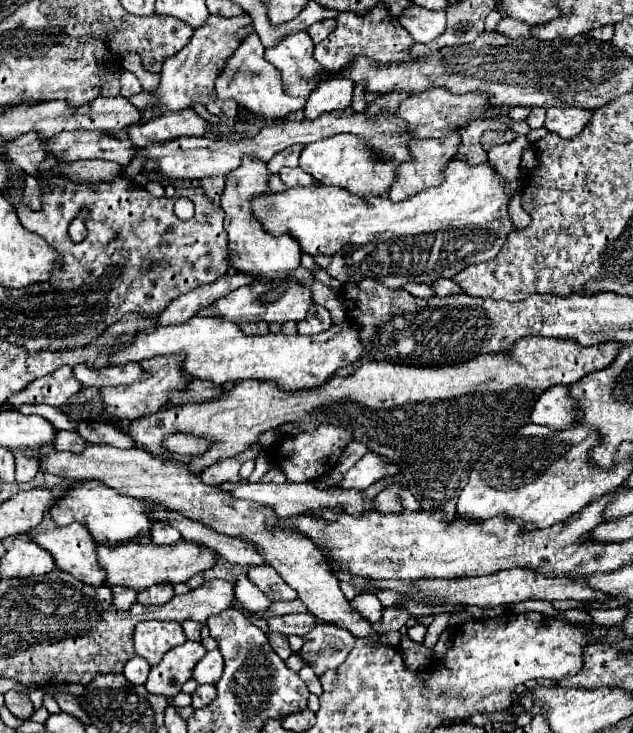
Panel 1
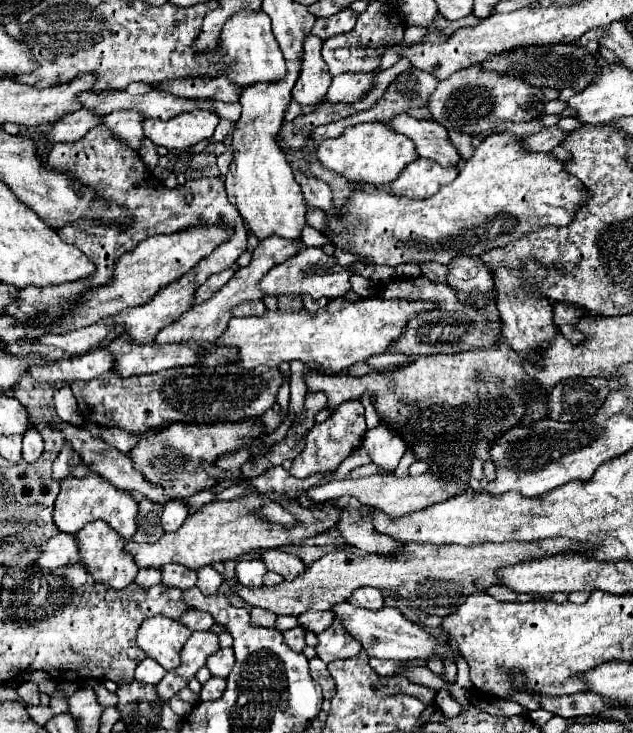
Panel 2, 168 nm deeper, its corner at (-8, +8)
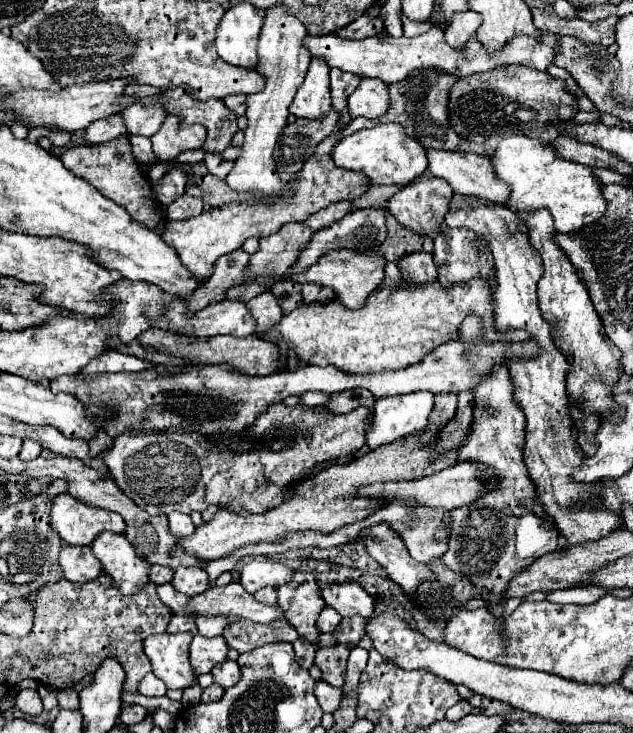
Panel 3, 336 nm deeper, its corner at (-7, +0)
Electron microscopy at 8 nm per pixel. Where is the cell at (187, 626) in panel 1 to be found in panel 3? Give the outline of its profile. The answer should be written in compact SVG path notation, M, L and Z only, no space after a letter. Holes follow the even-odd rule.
M172 616L170 622L168 622L168 628L166 632L170 634L176 634L176 632L190 632L190 634L196 634L196 624L194 624L194 618L192 616Z

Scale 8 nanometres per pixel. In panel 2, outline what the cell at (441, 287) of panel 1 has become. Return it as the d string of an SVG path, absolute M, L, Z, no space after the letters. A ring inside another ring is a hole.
M425 264L425 266L421 266L421 272L423 272L423 276L427 276L433 282L447 284L447 274L449 274L449 268L447 266L441 266L441 264Z

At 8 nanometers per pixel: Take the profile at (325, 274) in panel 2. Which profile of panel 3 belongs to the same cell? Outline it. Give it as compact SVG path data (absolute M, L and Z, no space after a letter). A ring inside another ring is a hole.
M330 250L326 252L314 266L310 266L306 272L292 276L294 282L306 284L306 282L314 282L314 284L322 284L322 286L330 286L334 288L336 296L342 300L342 304L346 308L362 308L368 300L368 296L378 290L378 286L384 280L384 268L386 268L386 258L376 252L376 250Z

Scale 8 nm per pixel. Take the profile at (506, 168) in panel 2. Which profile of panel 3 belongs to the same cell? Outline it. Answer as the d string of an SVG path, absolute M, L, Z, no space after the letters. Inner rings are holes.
M508 136L500 142L492 156L496 176L512 186L508 206L516 212L534 212L548 208L554 216L556 232L576 232L596 222L606 212L602 184L590 166L564 160L554 152L552 144L528 136Z

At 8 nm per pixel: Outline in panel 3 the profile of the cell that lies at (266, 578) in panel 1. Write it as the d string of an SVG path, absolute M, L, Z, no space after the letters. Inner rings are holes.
M262 588L260 592L254 594L254 598L262 604L268 604L268 606L276 606L276 588Z

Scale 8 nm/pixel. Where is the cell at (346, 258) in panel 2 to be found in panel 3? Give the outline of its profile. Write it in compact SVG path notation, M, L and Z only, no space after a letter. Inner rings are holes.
M334 202L334 204L326 206L324 210L312 214L312 216L306 220L306 224L312 228L312 232L318 232L320 228L326 228L326 226L330 226L332 222L344 218L350 210L352 210L352 204L350 204L350 202Z

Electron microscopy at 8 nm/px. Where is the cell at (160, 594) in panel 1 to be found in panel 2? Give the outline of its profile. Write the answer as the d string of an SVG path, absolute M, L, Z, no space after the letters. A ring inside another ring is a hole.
M165 564L165 568L161 568L161 584L169 586L169 588L193 588L197 582L197 574L195 570L189 568L181 568L181 564Z

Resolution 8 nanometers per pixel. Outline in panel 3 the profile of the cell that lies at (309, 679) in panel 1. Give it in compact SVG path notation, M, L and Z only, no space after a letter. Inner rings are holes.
M318 680L318 682L316 682L316 698L318 698L322 710L332 714L332 712L340 706L342 690L340 690L340 688L334 688L334 686L330 686L330 684L326 684L324 680Z

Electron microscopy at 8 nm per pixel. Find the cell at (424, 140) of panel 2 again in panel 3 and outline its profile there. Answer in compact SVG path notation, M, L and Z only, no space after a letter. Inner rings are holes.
M428 150L428 170L436 176L446 180L454 192L458 194L468 194L468 196L478 196L484 200L492 200L498 204L508 202L508 184L496 178L492 170L492 162L488 156L478 156L478 154L464 154L464 152L444 152L444 150Z

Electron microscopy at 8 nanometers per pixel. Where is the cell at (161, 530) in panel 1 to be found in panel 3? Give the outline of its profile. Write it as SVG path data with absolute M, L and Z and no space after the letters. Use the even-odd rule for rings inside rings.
M170 512L168 514L168 520L170 520L170 530L172 534L176 534L178 538L184 538L184 536L190 536L196 526L192 522L192 518L188 514L182 514L182 512Z

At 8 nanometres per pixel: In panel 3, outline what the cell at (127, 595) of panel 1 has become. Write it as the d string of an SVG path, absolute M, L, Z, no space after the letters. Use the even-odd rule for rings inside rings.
M152 566L150 568L150 582L154 584L166 584L174 576L174 570L168 566Z

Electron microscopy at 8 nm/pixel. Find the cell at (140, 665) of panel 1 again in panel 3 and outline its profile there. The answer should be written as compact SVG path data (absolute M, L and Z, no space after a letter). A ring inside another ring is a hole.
M152 672L148 676L144 676L138 684L138 692L144 696L164 696L166 694L166 686L162 680L158 680Z

